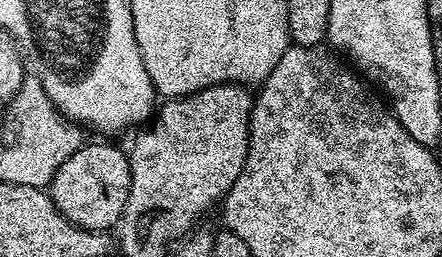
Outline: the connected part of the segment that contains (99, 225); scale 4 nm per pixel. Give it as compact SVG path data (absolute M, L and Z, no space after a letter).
M99 140L103 142L88 141L53 176L49 187L49 193L53 204L60 210L63 215L73 224L77 224L86 230L98 230L107 232L118 227L119 218L125 212L125 200L129 200L129 184L131 183L131 160L126 153L123 154L115 146L110 146L110 141Z

